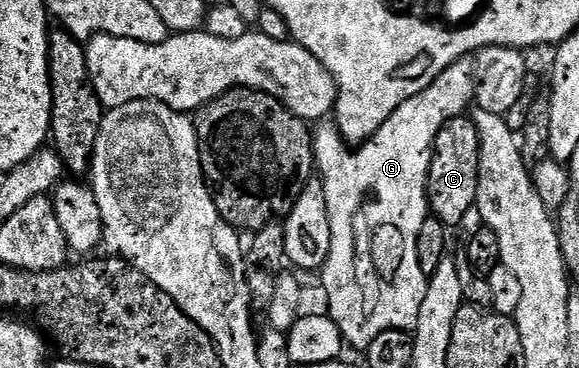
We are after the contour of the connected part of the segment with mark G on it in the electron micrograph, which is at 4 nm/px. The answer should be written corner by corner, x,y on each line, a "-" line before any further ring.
471,56
456,61
426,91
414,95
414,99
406,99
386,123
370,140
363,145
353,148
344,140
340,130
332,123
320,123
315,126
312,138
312,151
314,154
314,165
318,170
319,180
324,183
324,194
326,195
326,211
330,215
330,239
360,239
366,237
366,241
372,239
376,233
378,221
384,225
394,225
394,241
396,241
396,255
394,263
382,263
382,285
368,283
372,277
366,275
366,291
360,289
356,277
346,277
346,275
356,275
352,271
360,267
352,267
356,263
346,263
354,261
348,257
348,251
360,251
360,249
348,249
348,247
330,247
330,255
326,259
322,270
322,283
326,287
326,295
330,295
330,307
328,315
332,317
334,323
341,329
345,342
349,346
367,351
370,343
382,335
382,331
391,329
403,329
405,331
415,330
420,312
422,311
422,299
426,299
426,287
428,277
422,275
422,267
418,267
418,231
422,231
422,223
430,216
428,208
428,172
432,162
432,148
436,142
438,131
450,119
465,116
469,112
468,104
471,106
476,99
476,81
472,77
476,70
475,60

